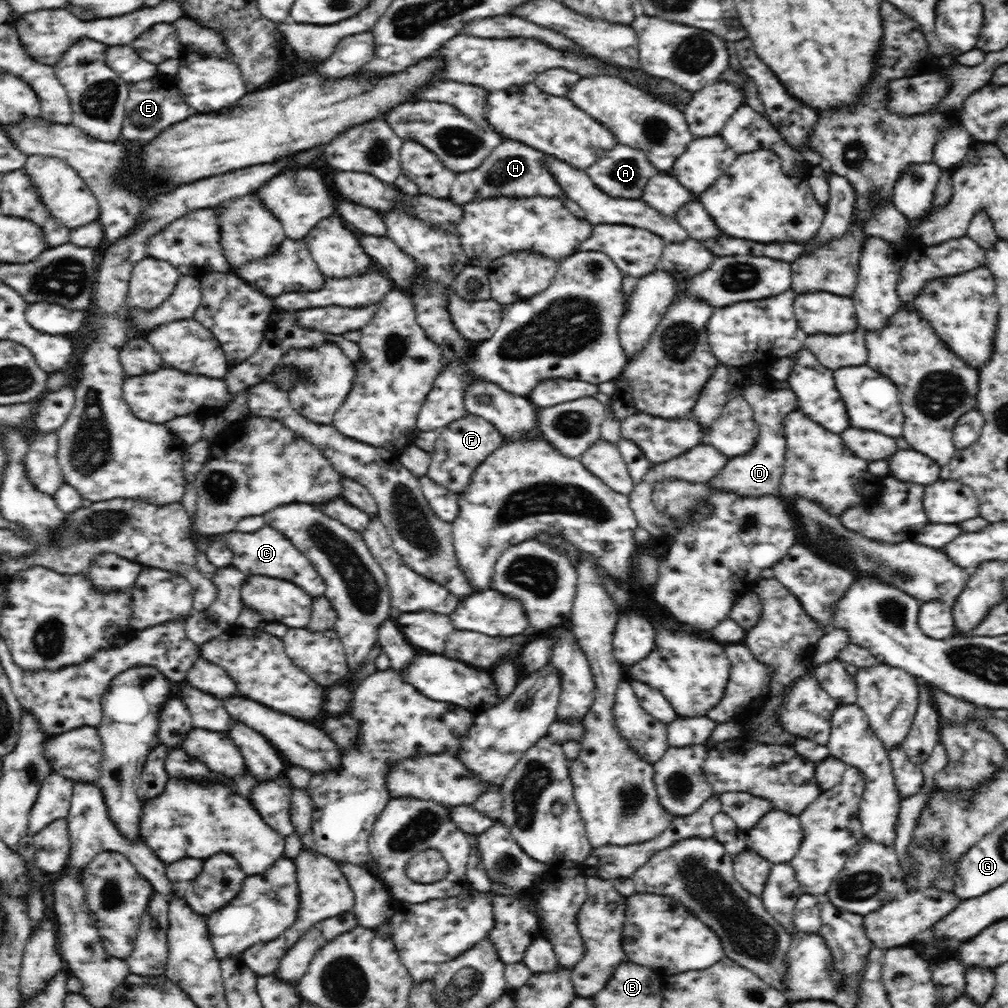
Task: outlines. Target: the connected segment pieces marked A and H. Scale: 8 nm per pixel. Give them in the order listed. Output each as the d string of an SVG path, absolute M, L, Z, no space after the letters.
M620 143L606 152L592 166L585 168L585 171L602 192L605 192L608 196L626 200L640 198L648 179L663 173L654 167L641 150Z
M502 142L494 152L491 152L478 168L473 171L455 173L449 198L454 204L462 205L474 200L484 200L492 196L509 196L510 198L530 198L530 196L546 196L558 198L574 216L584 219L586 213L576 204L557 183L553 173L545 162L546 154L524 143Z

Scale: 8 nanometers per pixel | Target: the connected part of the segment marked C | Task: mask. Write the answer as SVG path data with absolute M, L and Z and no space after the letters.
M270 526L260 528L254 534L242 534L238 530L229 533L217 535L219 540L223 540L231 551L234 552L232 562L237 570L244 574L264 574L270 578L280 578L280 580L290 580L298 584L306 594L310 596L323 596L325 594L324 582L318 576L318 572L312 568L309 558L306 558L302 552L298 552L286 536L276 532Z

